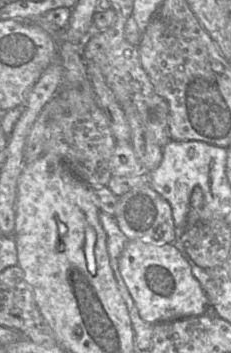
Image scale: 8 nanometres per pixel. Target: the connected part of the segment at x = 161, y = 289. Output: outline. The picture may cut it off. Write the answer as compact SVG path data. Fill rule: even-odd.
M140 239L129 240L119 257L118 269L141 319L149 324L199 316L205 313L209 305L200 283L192 275L190 265L172 243L157 246Z

